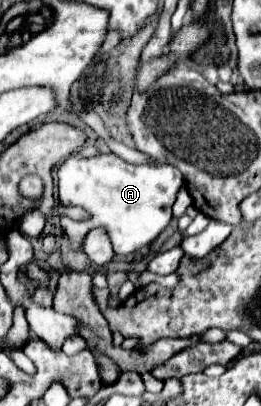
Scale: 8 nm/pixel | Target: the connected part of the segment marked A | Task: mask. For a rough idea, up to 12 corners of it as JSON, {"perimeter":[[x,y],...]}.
{"perimeter":[[115,154],[59,166],[61,203],[83,206],[117,256],[167,228],[183,174]]}

